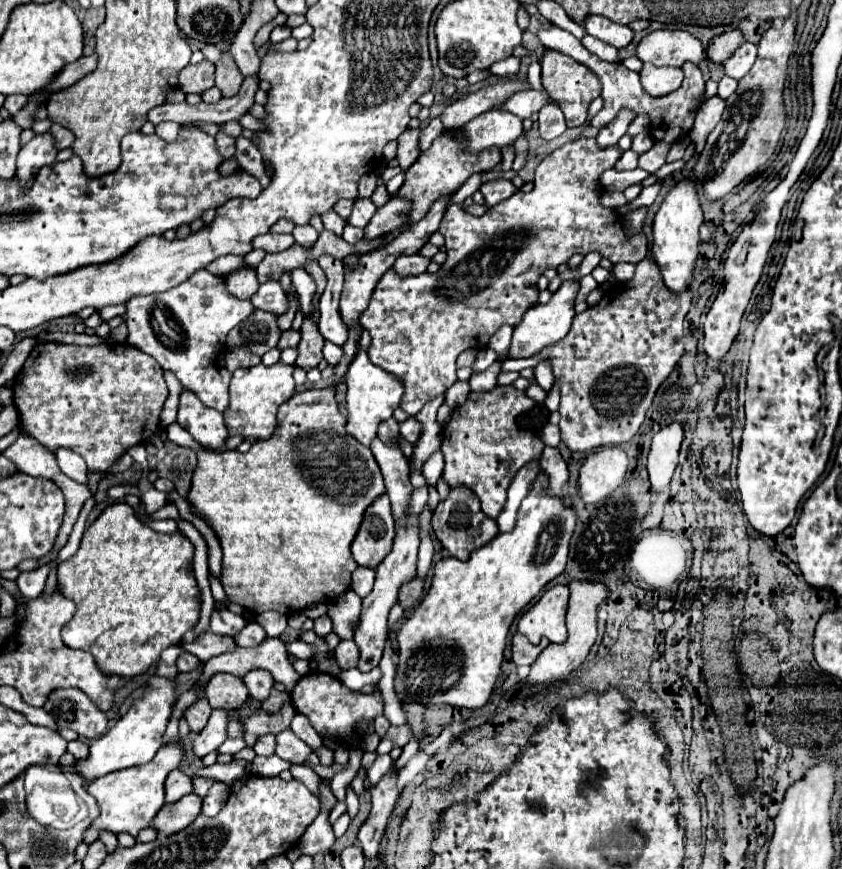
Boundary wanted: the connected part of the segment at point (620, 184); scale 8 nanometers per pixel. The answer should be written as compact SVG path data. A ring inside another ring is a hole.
M609 169L601 177L601 187L605 191L625 191L633 183L641 183L647 175L649 173L643 171L643 169L637 169L637 175L635 175L635 171L615 171L615 169Z

